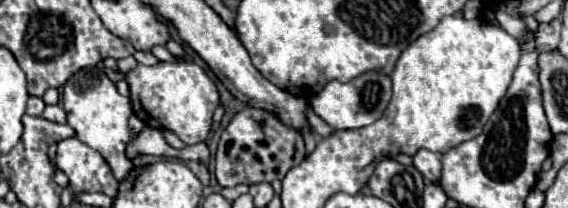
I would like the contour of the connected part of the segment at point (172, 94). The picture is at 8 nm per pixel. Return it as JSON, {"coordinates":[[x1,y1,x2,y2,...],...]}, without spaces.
{"coordinates":[[179,58,179,62,173,64,167,62,161,62,157,66,139,64,127,74,119,74,113,70,105,70,105,72,113,82,119,82,121,78,127,80,131,88,133,112,147,126,173,130,185,144,195,144,207,138,213,122,213,112,219,106,219,92,215,82,209,78,209,74,197,64]]}

